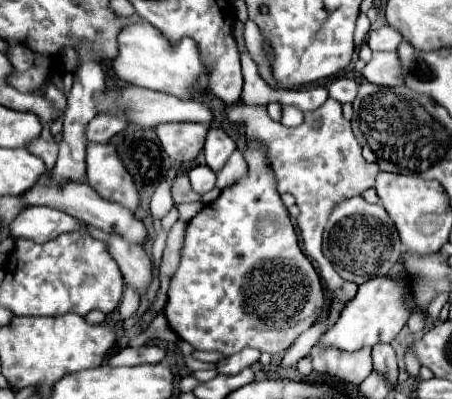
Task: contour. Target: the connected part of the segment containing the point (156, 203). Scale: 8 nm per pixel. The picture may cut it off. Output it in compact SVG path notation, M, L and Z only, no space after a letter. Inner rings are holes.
M163 181L155 189L155 195L151 199L151 215L153 215L153 219L163 219L169 213L171 207L173 207L173 199L171 199L171 191L169 191L169 181Z

